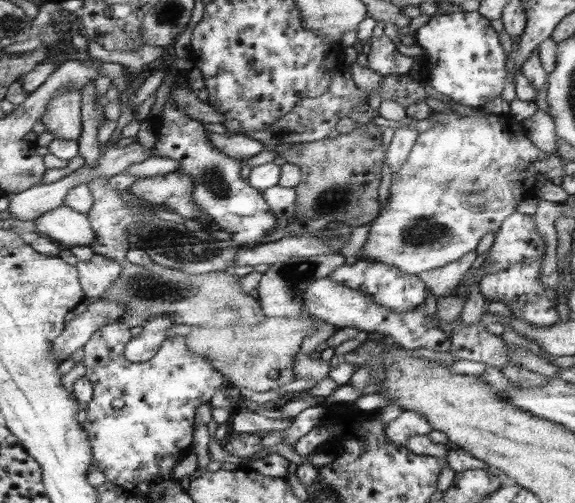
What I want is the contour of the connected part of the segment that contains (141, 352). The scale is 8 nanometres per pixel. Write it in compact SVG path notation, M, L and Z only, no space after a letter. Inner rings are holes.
M166 314L153 315L143 326L142 333L127 344L126 358L132 363L144 363L154 358L170 338L168 330L174 324L175 321Z

